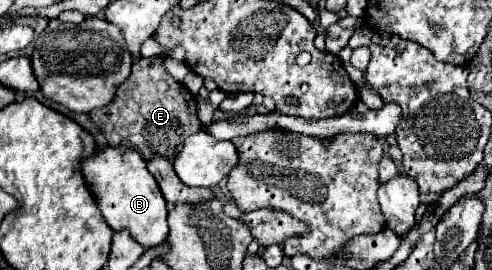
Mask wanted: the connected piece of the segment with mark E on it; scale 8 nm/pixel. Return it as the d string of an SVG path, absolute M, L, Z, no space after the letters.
M162 57L136 59L130 77L118 87L114 101L98 111L92 111L90 117L102 129L106 139L118 139L118 145L126 145L126 149L132 151L136 149L144 157L148 171L156 177L168 205L204 203L216 199L212 189L186 187L174 173L178 149L184 139L200 131L202 125L198 121L198 101L182 83L170 79L162 67Z

